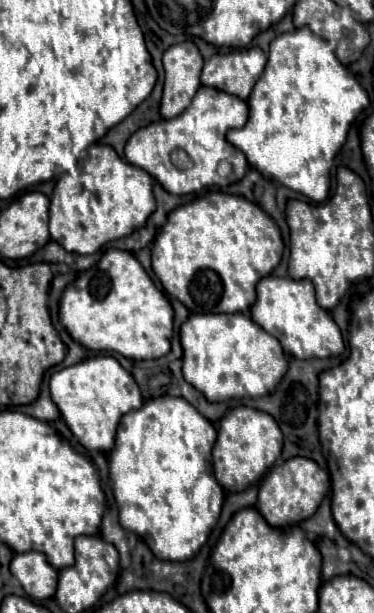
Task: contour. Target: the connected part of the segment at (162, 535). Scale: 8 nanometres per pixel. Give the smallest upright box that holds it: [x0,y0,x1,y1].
[109,396,225,562]

